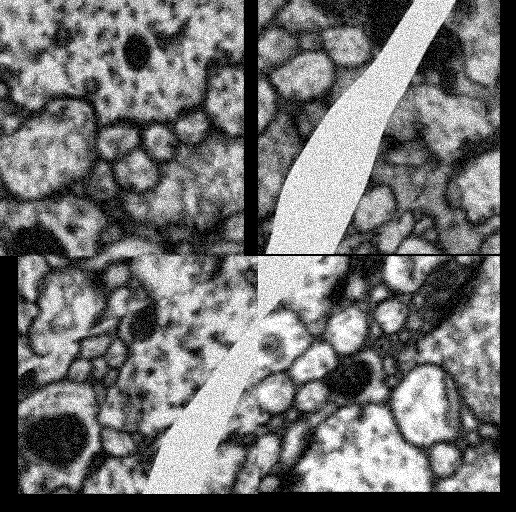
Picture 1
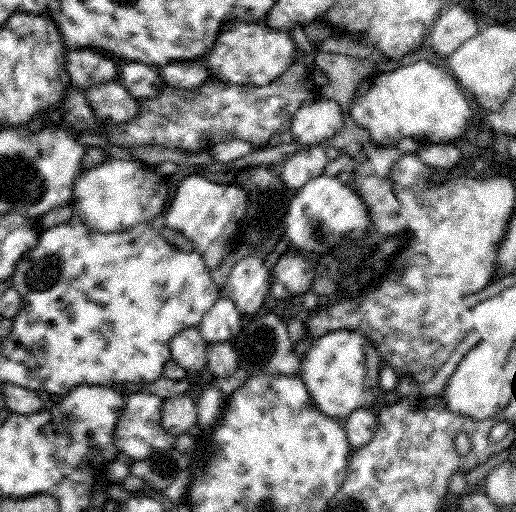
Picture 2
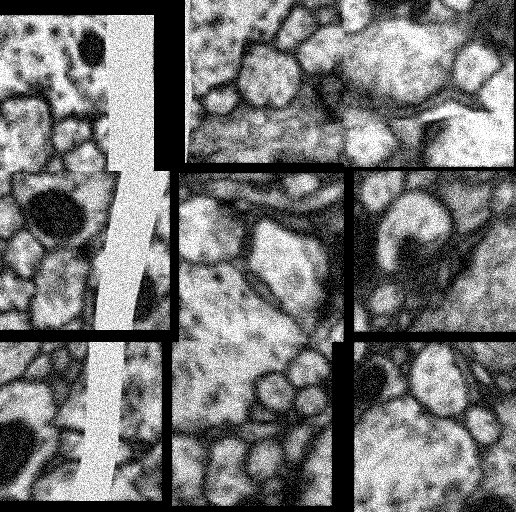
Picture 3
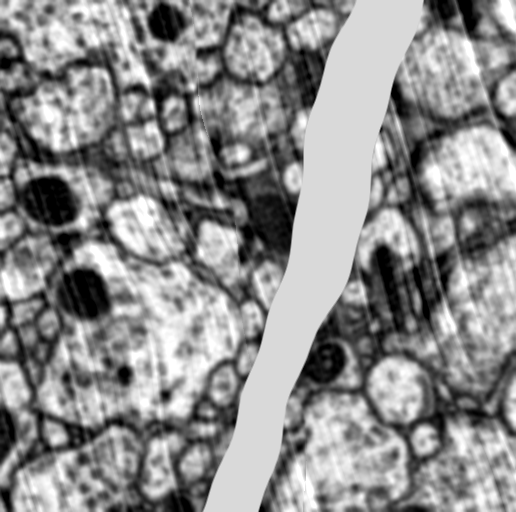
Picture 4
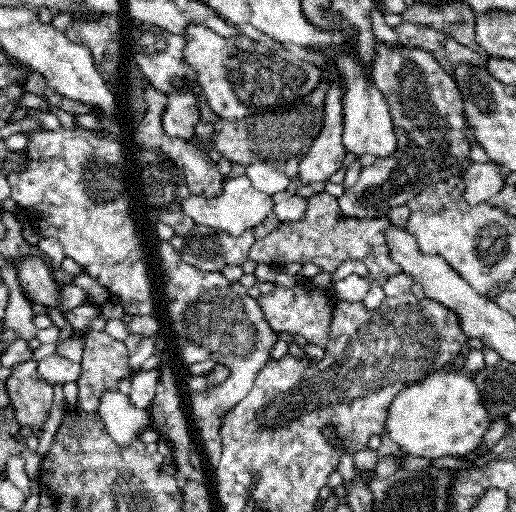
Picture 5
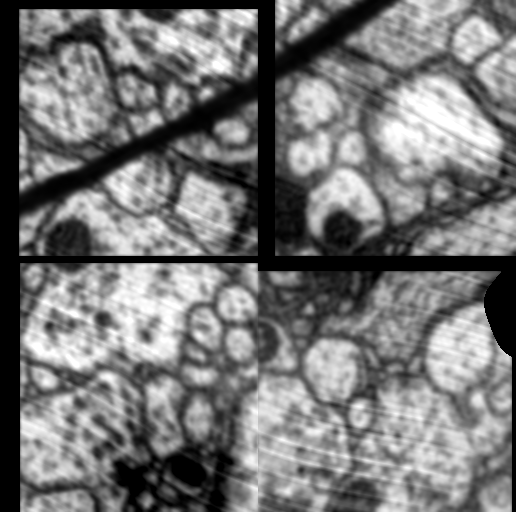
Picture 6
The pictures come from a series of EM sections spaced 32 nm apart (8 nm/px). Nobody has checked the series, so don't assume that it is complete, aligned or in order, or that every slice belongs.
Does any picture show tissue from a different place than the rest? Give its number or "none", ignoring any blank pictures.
5

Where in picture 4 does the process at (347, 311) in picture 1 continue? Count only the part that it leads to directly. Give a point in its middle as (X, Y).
(269, 283)

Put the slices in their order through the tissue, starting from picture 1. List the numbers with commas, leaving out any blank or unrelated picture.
1, 2, 3, 4, 6

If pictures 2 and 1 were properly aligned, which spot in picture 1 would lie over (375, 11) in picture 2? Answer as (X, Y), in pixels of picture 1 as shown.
(419, 122)

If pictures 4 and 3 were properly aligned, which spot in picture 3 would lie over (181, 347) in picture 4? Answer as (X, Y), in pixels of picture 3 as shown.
(216, 346)

